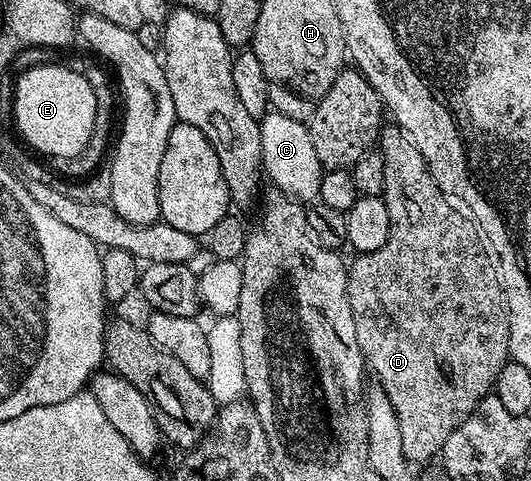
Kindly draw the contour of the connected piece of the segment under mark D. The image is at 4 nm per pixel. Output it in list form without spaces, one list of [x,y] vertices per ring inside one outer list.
[[[386,126],[383,127],[380,133],[380,151],[382,157],[384,158],[384,190],[382,191],[381,198],[388,206],[388,218],[390,219],[390,237],[388,242],[384,242],[384,246],[380,246],[380,250],[372,250],[371,252],[364,252],[358,255],[355,255],[352,263],[349,265],[346,277],[348,278],[348,302],[352,306],[352,318],[356,322],[356,338],[358,339],[358,345],[362,351],[363,361],[368,365],[369,371],[370,368],[374,371],[374,376],[376,379],[377,387],[380,387],[384,390],[384,394],[388,398],[388,402],[392,402],[392,410],[396,410],[396,418],[400,422],[400,443],[404,446],[404,454],[406,459],[411,462],[417,462],[417,460],[426,460],[422,462],[430,462],[430,460],[439,455],[444,446],[444,442],[448,438],[448,434],[452,434],[452,430],[456,430],[456,426],[460,426],[469,416],[478,409],[478,404],[488,395],[491,395],[494,383],[496,378],[500,374],[500,370],[506,364],[506,361],[510,359],[510,322],[507,316],[507,313],[504,311],[504,289],[500,279],[500,273],[498,270],[497,263],[488,251],[487,245],[484,243],[484,237],[481,232],[478,230],[477,224],[474,223],[473,219],[461,207],[455,206],[450,197],[444,195],[440,190],[440,186],[432,178],[430,173],[430,168],[426,164],[426,159],[420,154],[420,150],[416,150],[416,146],[410,143],[409,139],[404,135],[401,128],[397,126]]]

